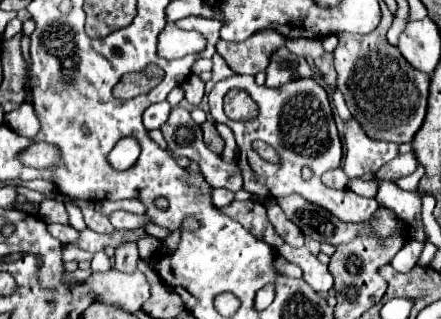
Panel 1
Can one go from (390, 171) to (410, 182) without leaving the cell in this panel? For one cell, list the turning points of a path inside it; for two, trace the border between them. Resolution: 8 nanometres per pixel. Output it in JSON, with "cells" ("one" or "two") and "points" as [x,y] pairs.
{"cells":"two","points":[[393,181],[397,180],[398,178],[403,178],[404,176],[412,174],[412,172],[416,171],[416,168],[419,165]]}

